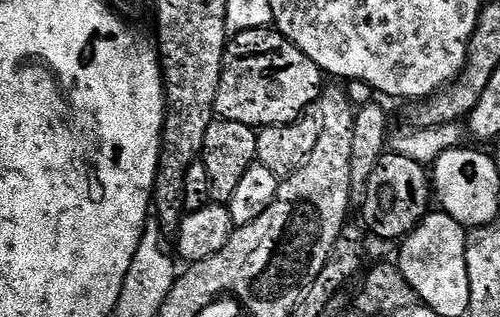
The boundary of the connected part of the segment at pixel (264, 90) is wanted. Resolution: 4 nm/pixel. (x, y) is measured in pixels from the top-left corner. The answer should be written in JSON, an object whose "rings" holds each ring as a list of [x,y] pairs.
{"rings":[[[296,55],[293,61],[288,57],[240,57],[237,61],[229,60],[220,74],[220,85],[216,88],[215,116],[253,127],[291,125],[309,112],[308,105],[317,104],[322,93],[320,77],[322,78],[322,70],[300,55]]]}

